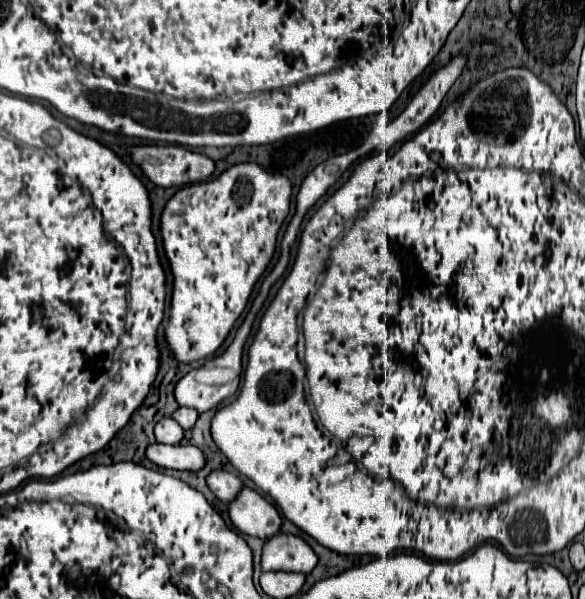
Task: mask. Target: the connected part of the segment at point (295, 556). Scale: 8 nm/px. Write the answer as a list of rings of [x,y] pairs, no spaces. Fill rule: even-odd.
[[[277,533],[263,545],[263,571],[295,571],[309,573],[317,565],[315,551],[305,539],[289,533]]]

